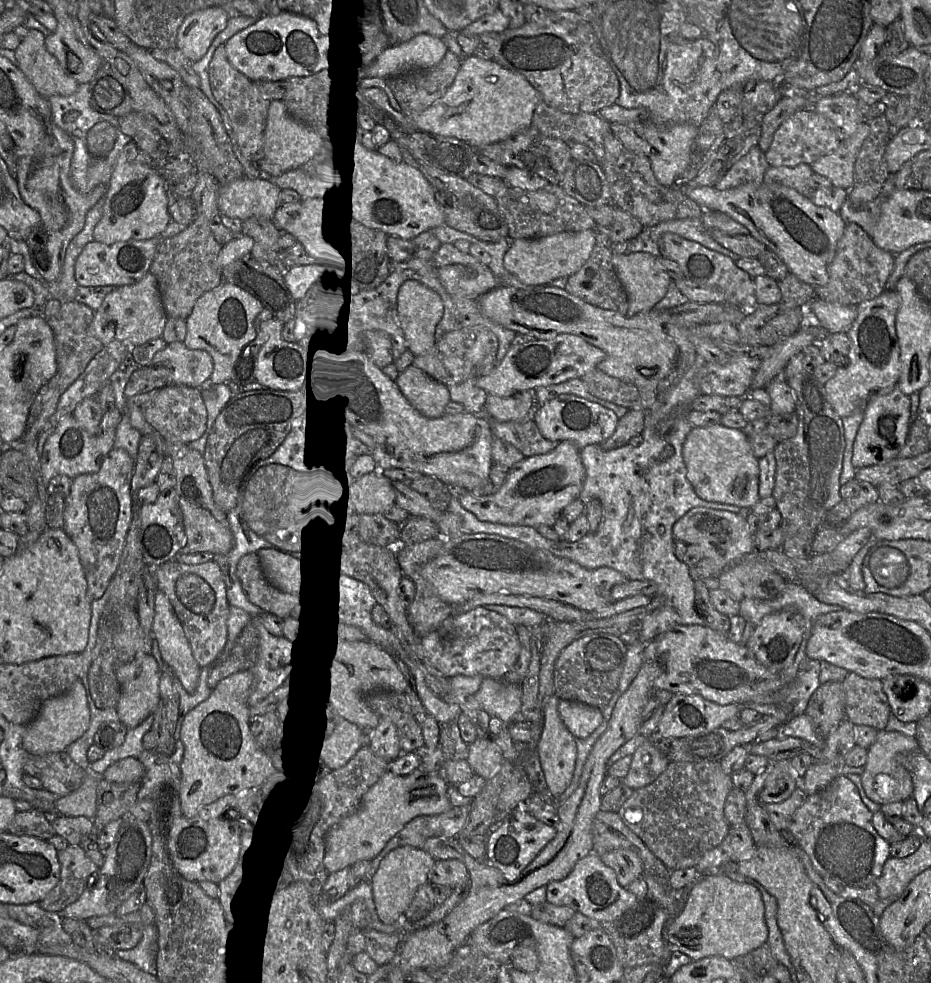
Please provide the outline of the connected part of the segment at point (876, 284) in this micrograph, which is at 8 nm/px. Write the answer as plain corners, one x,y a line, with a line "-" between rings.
856,223
846,224
843,235
837,244
835,255
828,266
829,280
825,285
814,287
814,297
828,302
852,305
875,298
885,290
886,282
894,267
894,257
895,255
891,252
879,248
871,236

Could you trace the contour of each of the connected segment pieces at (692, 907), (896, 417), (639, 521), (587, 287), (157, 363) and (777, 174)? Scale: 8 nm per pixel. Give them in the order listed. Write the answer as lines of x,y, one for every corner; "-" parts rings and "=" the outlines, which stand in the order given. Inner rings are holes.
707,873
692,884
682,911
667,921
663,937
672,951
679,951
693,961
712,956
722,956
733,961
766,943
768,927
761,892
748,883
736,882
724,874
=
897,386
888,393
872,398
864,408
864,415
853,443
852,464
856,469
883,463
896,458
907,438
910,426
909,396
=
697,357
664,396
659,396
654,406
645,411
643,443
639,447
630,444
614,450
604,450
601,445
590,444
580,450
585,477
579,499
587,502
598,499
603,507
603,520
594,533
576,540
552,541
543,537
534,527
498,524
479,520
464,509
456,497
466,492
462,487
448,485
452,494
448,510
457,514
462,522
464,534
488,533
519,540
527,545
547,550
588,568
610,567
622,573
628,580
651,580
657,584
664,597
663,605
642,620
638,637
643,643
653,641
659,634
678,625
700,625
706,623
695,607
695,580
690,575
691,566
679,560
674,552
673,526
688,511
696,507
726,510
745,517
750,511
725,503
710,502
700,498
687,478
687,467
683,447
693,426
687,419
691,402
701,395
696,386
696,372
706,363
-
675,415
668,429
665,421
=
596,245
587,261
565,284
565,290
602,309
627,314
627,294
612,264
613,253
607,246
=
172,342
158,351
148,365
139,368
145,370
147,377
161,379
166,385
202,389
210,383
213,359
206,351
191,350
181,342
=
800,163
793,167
771,166
764,175
764,183
780,183
811,198
813,189
810,186
810,178
813,173
810,164
806,163

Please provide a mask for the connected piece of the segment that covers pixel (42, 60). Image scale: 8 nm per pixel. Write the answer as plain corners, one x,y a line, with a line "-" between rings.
29,29
15,49
17,67
44,97
71,95
79,83
67,75
55,56
46,49
46,36
37,29

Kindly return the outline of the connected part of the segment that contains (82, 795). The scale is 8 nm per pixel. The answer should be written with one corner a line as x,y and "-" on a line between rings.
87,772
78,789
55,801
53,807
56,812
65,816
94,819
97,810
97,789
102,779
101,775

